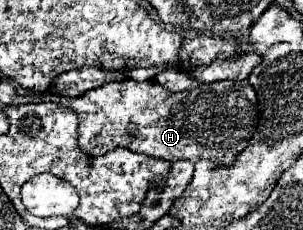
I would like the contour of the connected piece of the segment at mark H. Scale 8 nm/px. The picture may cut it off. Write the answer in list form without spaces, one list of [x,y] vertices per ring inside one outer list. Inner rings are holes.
[[[122,80],[122,82],[110,82],[100,88],[88,90],[76,98],[68,96],[54,96],[54,102],[70,108],[76,112],[80,126],[78,126],[78,146],[82,152],[92,156],[102,156],[118,146],[128,148],[132,152],[148,154],[154,158],[162,158],[168,162],[176,160],[190,160],[198,162],[202,158],[212,160],[216,164],[232,164],[236,154],[246,148],[250,138],[256,132],[256,118],[258,118],[258,102],[254,88],[246,82],[210,82],[200,84],[196,88],[184,90],[184,92],[168,92],[162,84],[156,80],[136,82],[136,80]]]

